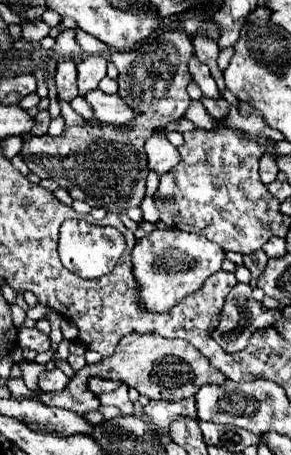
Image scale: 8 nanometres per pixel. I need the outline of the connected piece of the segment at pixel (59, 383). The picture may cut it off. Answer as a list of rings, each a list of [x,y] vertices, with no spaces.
[[[53,369],[53,371],[43,371],[39,375],[39,381],[37,385],[43,389],[43,391],[63,391],[69,383],[69,377],[61,371],[61,369]]]

